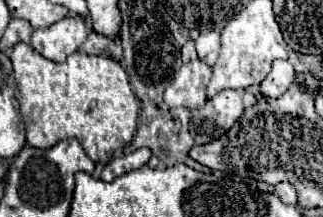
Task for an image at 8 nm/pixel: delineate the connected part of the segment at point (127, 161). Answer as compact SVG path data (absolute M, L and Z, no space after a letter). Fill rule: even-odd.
M137 149L137 151L133 151L133 153L129 153L129 155L121 157L121 159L109 161L107 167L113 173L113 177L119 177L119 175L125 175L129 171L135 171L135 169L143 167L149 161L149 157L151 157L149 149Z

